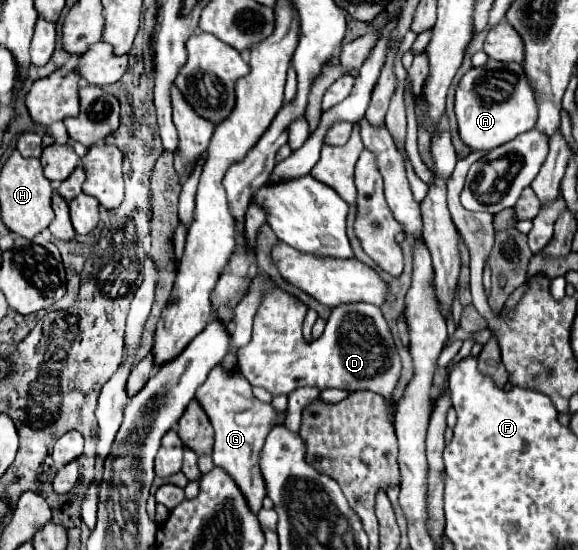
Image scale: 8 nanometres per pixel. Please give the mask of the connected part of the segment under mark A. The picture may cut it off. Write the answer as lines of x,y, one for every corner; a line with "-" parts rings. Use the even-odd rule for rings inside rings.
489,59
483,67
469,69
455,89
455,117
459,137
471,151
491,151
513,141
513,137
531,131
535,127
535,93
531,93
531,85
527,85
527,77
523,77
523,67
519,63
501,63

